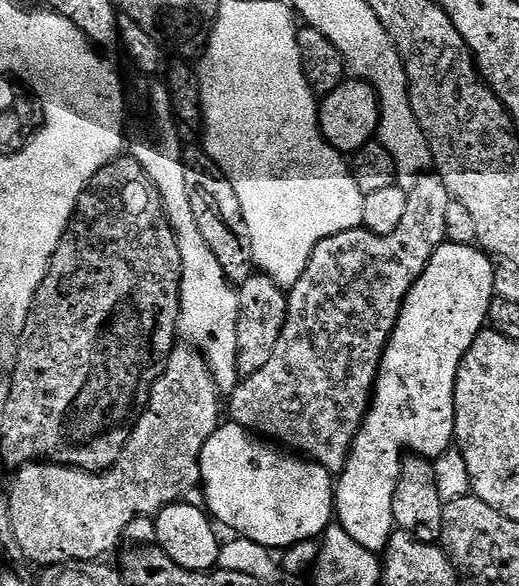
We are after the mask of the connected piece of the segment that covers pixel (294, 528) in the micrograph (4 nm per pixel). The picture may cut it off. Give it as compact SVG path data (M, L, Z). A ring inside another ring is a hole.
M224 423L214 431L214 435L210 435L210 439L206 439L206 447L202 447L200 456L203 504L207 512L221 526L224 524L226 528L233 529L232 533L237 538L252 540L271 551L283 551L303 541L316 541L334 521L333 474L314 461L279 451L284 452L265 443L240 425Z

